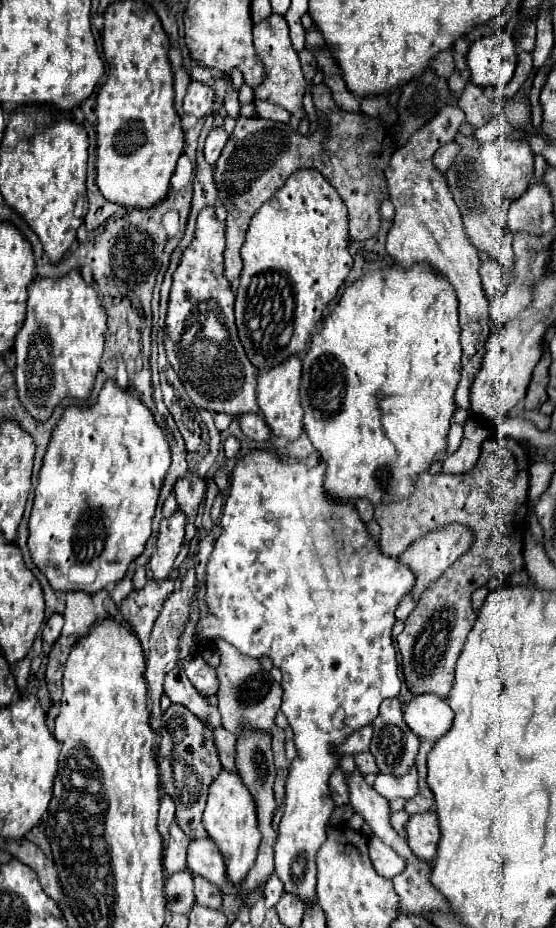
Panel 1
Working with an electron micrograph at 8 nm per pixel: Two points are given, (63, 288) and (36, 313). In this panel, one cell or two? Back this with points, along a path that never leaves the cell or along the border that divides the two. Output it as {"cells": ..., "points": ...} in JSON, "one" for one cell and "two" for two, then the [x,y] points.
{"cells":"one","points":[[50,300]]}

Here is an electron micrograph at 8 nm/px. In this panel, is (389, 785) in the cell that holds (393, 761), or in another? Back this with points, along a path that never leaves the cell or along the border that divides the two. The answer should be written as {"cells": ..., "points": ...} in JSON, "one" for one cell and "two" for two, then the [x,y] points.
{"cells":"two","points":[[379,774],[401,777],[404,776],[407,772],[409,772],[409,770],[415,765]]}

